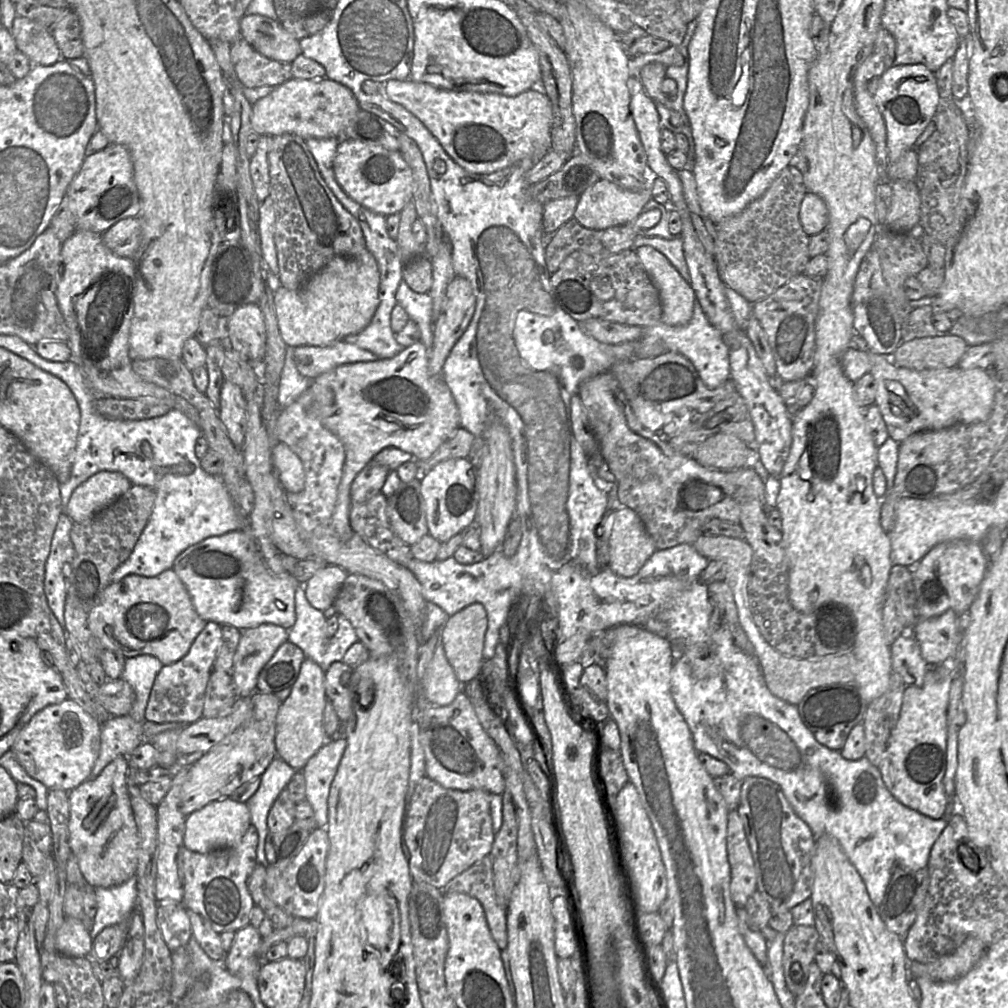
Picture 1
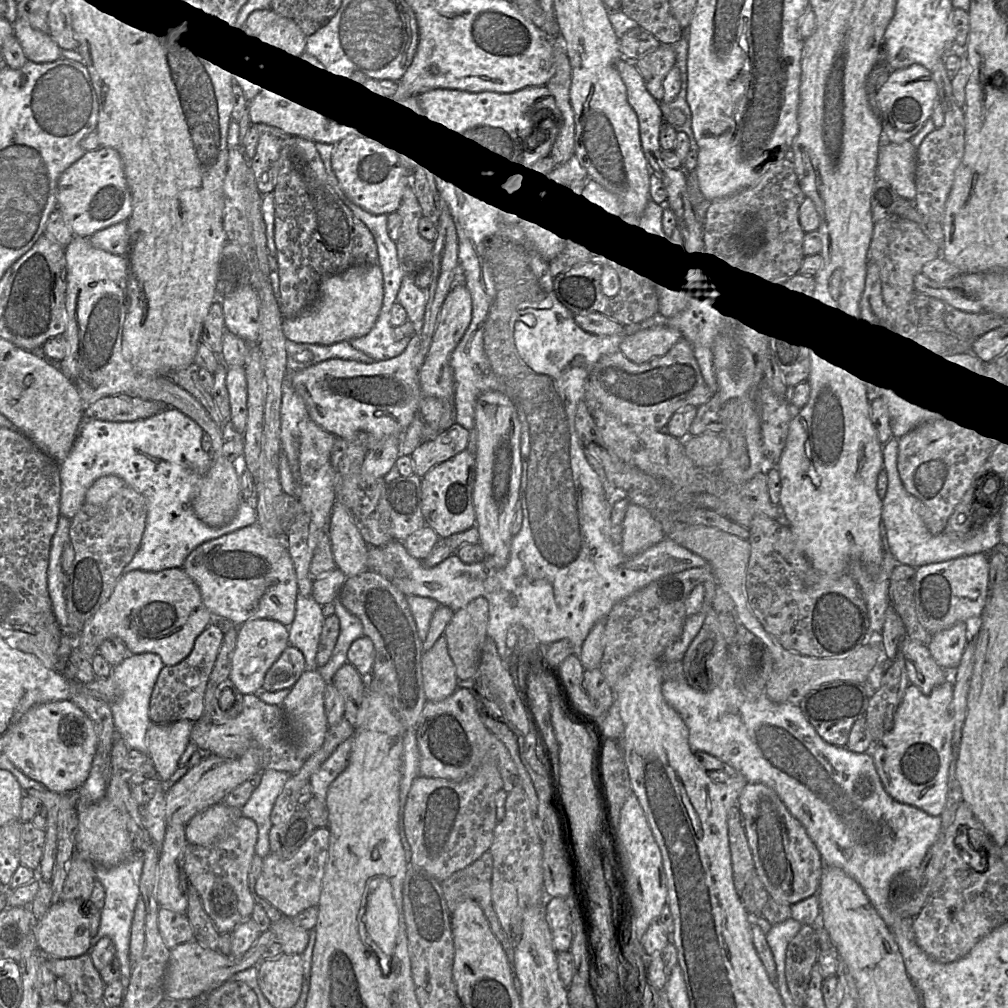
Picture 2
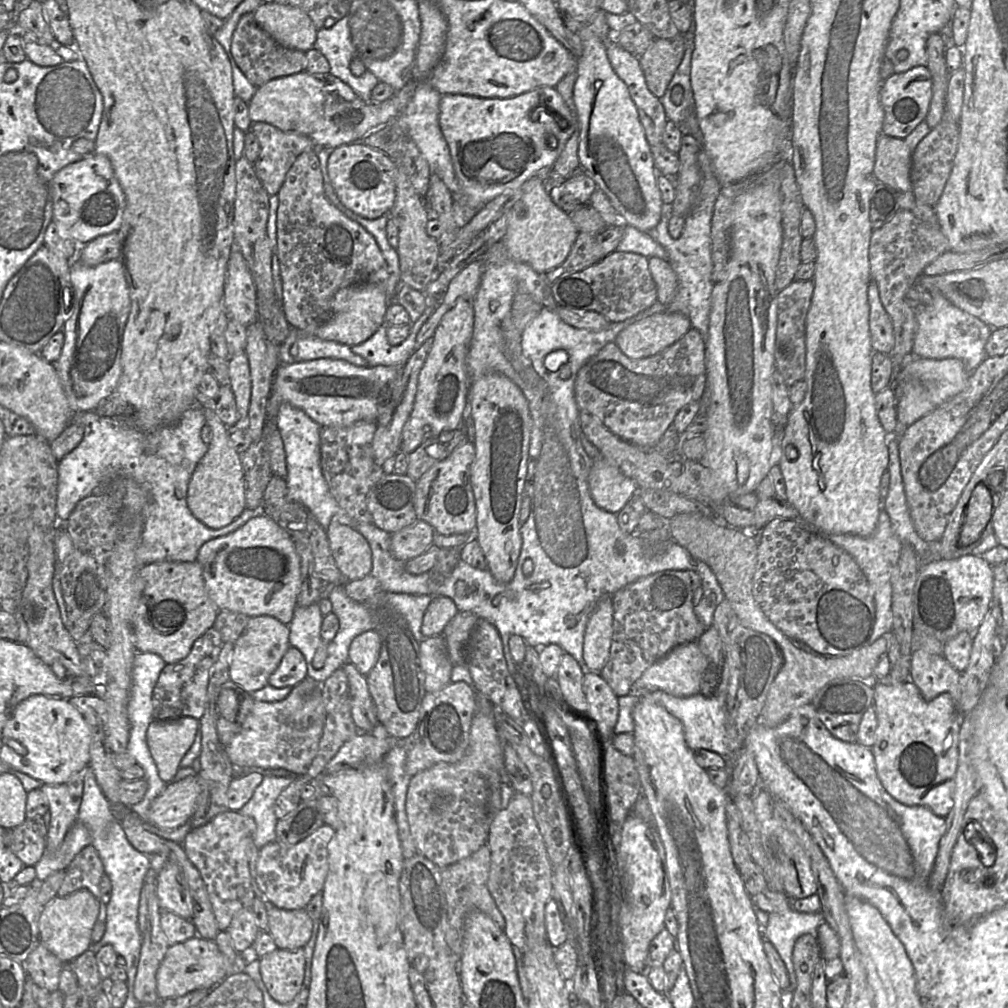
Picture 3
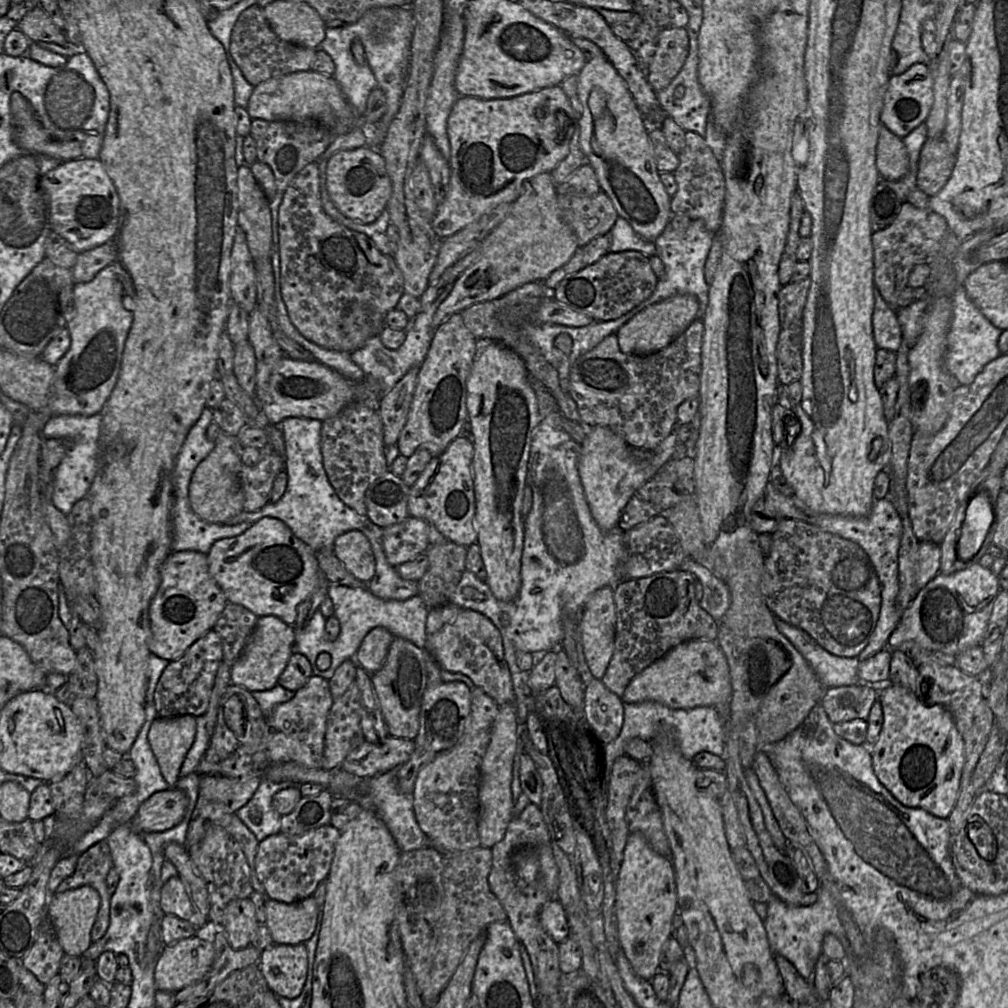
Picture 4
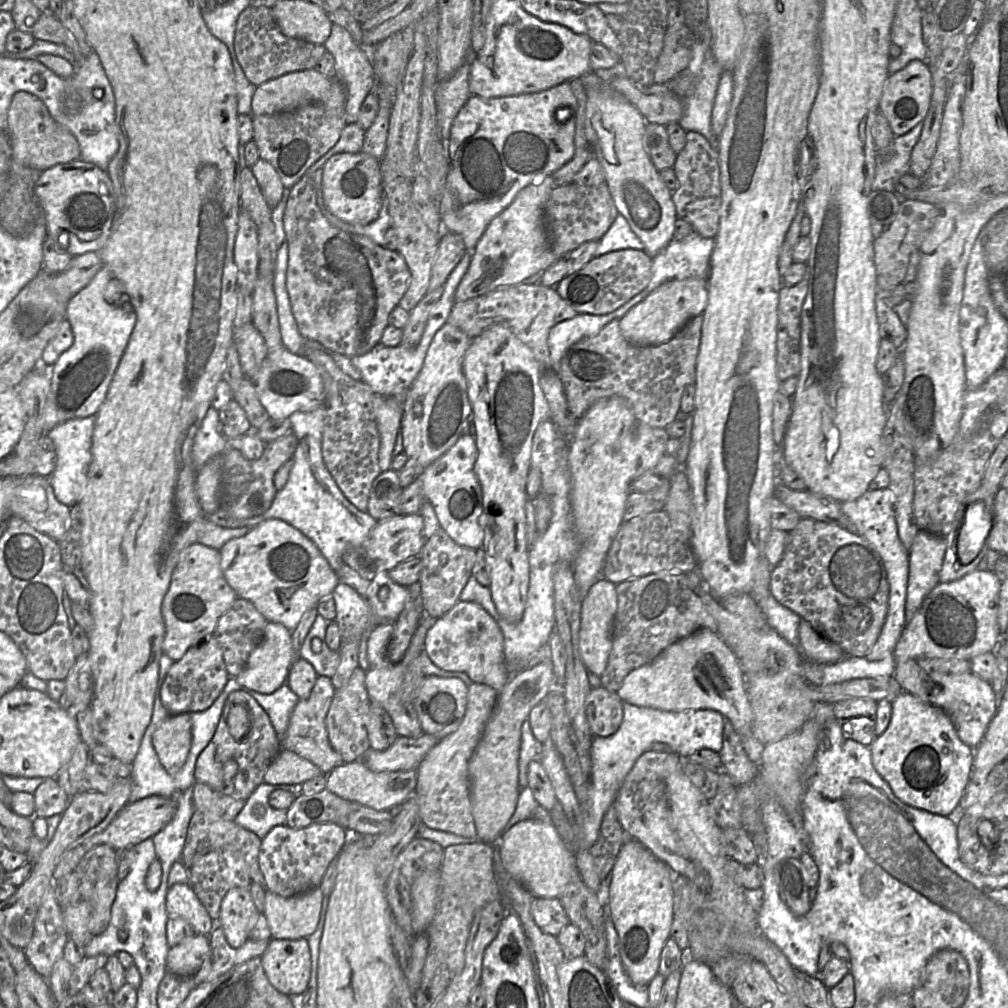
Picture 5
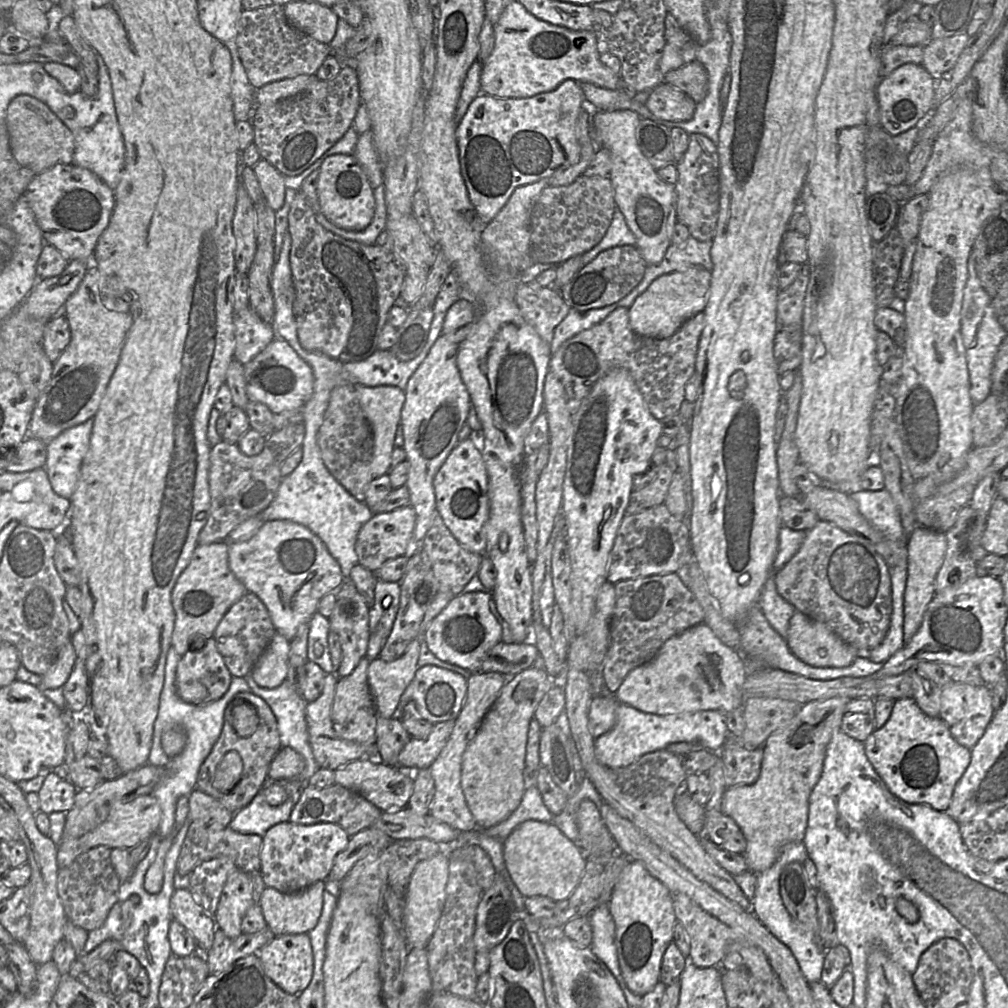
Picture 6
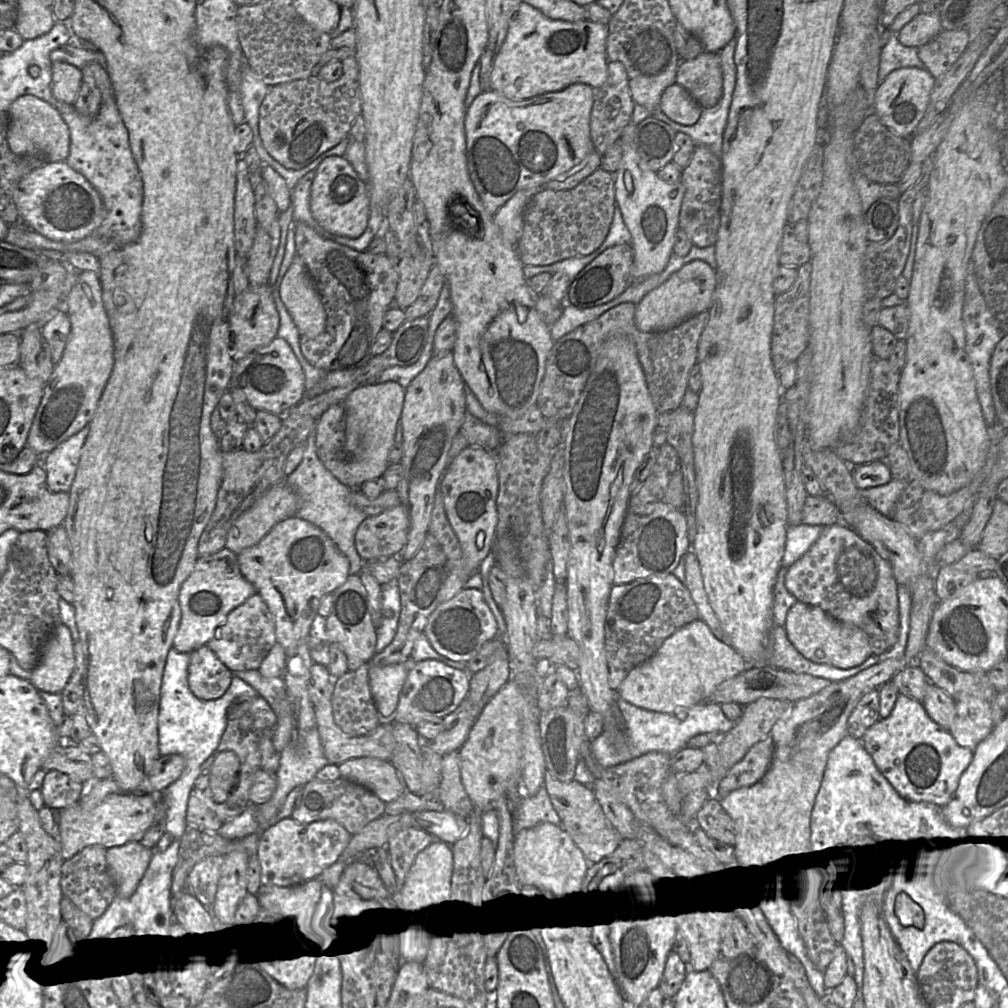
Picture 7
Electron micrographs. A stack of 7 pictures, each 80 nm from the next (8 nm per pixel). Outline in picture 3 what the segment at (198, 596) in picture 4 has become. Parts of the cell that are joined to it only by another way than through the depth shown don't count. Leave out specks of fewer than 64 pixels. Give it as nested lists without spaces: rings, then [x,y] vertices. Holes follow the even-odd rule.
[[[162,561],[143,565],[139,571],[145,587],[134,614],[134,636],[137,652],[152,652],[163,658],[167,664],[184,659],[194,642],[213,627],[220,611],[210,597],[203,577],[203,569],[195,561]]]

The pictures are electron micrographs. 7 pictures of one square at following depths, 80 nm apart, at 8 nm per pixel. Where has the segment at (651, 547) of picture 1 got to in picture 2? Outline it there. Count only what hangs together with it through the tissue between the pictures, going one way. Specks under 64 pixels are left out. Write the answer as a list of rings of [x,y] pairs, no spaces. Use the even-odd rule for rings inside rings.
[[[629,503],[623,521],[621,549],[627,556],[635,556],[666,538],[662,524],[644,507]]]

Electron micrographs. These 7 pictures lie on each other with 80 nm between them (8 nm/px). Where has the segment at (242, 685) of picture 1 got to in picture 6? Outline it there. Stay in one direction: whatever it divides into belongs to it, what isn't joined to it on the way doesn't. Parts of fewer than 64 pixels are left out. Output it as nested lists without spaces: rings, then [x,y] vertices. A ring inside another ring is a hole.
[[[276,632],[250,674],[254,681],[263,688],[279,686],[288,674],[288,656],[290,642]]]

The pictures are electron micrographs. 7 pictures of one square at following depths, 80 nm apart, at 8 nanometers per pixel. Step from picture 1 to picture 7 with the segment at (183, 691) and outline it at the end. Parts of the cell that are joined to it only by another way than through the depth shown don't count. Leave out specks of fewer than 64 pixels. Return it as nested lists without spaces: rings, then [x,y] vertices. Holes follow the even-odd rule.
[[[209,645],[190,653],[188,684],[201,700],[215,700],[223,696],[231,685],[234,674],[216,656]]]

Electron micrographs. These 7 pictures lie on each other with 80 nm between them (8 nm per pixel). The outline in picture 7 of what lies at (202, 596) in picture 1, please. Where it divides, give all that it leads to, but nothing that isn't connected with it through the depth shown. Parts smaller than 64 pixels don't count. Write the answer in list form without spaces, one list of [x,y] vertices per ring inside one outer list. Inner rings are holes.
[[[297,516],[290,517],[278,522],[257,544],[243,549],[237,556],[242,574],[255,586],[257,593],[261,595],[268,605],[268,608],[271,611],[275,621],[277,642],[279,642],[286,651],[288,649],[294,649],[302,643],[308,644],[311,625],[315,616],[317,615],[321,598],[326,594],[332,594],[337,588],[345,583],[348,576],[350,575],[350,564],[348,558],[337,548],[331,538],[316,525]]]

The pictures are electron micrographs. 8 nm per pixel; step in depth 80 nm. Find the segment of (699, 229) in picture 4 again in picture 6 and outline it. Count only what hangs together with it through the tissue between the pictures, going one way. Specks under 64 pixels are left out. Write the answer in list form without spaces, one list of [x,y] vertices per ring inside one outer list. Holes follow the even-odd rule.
[[[690,236],[680,244],[670,244],[662,261],[656,265],[648,265],[641,282],[623,299],[619,300],[617,308],[630,308],[635,300],[642,295],[654,280],[689,267],[701,265],[708,271],[712,271],[711,248],[713,241],[699,241]]]

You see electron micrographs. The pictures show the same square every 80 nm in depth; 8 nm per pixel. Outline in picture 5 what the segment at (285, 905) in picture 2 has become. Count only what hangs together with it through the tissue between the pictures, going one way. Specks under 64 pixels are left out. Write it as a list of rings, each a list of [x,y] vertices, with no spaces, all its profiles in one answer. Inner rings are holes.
[[[316,823],[294,829],[274,826],[262,839],[258,862],[266,890],[283,897],[292,897],[319,887],[330,863],[339,855],[352,834],[334,823]]]

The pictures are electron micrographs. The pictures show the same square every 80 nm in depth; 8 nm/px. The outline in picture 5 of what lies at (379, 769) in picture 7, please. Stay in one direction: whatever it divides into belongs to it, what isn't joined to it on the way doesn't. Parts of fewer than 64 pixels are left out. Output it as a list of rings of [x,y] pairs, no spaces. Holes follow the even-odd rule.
[[[359,759],[341,764],[329,772],[325,788],[345,800],[357,802],[362,806],[376,810],[389,810],[393,807],[399,807],[414,793],[416,780],[417,768],[374,772],[366,766],[363,760]]]

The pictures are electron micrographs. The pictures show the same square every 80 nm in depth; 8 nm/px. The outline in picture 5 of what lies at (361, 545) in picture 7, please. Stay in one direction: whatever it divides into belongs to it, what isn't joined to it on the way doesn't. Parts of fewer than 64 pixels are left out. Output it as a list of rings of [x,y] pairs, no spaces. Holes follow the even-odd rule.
[[[419,513],[400,514],[377,521],[365,541],[365,560],[374,570],[390,571],[399,563],[419,556],[425,543]]]

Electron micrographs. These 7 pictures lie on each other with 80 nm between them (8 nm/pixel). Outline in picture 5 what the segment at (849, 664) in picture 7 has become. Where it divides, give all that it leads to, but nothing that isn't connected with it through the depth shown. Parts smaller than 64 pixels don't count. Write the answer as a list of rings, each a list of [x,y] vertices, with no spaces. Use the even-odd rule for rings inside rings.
[[[804,619],[800,621],[798,635],[798,648],[806,660],[818,664],[833,664],[847,657],[838,644],[823,637]]]

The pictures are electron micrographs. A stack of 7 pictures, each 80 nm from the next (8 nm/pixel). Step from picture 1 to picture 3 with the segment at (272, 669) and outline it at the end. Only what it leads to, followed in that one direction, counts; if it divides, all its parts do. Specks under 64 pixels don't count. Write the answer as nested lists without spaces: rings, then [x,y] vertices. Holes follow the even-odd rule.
[[[290,646],[279,666],[270,675],[268,685],[276,688],[293,688],[306,677],[307,663],[304,655],[297,648]]]

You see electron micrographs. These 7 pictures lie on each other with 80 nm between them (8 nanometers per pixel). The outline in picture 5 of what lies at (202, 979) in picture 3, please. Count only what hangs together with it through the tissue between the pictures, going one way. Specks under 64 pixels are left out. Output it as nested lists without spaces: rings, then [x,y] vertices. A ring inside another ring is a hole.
[[[194,934],[170,947],[166,959],[167,972],[178,976],[193,976],[203,965],[210,951],[208,935]]]

